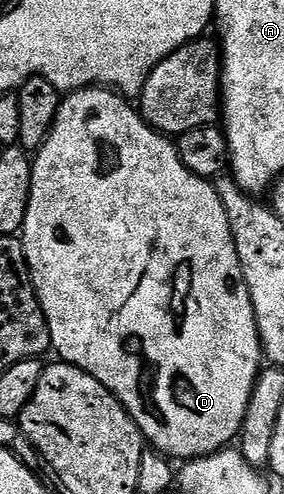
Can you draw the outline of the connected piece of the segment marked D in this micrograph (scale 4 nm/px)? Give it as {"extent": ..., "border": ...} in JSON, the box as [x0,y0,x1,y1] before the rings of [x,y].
{"extent":[21,85,265,461],"border":[[[96,85],[70,92],[60,102],[53,129],[33,159],[31,196],[21,242],[23,256],[27,258],[27,267],[31,271],[31,284],[35,287],[43,316],[49,325],[51,351],[59,354],[56,356],[62,362],[72,363],[77,369],[89,373],[89,377],[101,381],[101,385],[105,385],[105,389],[121,401],[129,417],[133,417],[141,429],[144,440],[154,450],[175,461],[188,461],[221,451],[238,440],[239,432],[243,430],[245,409],[249,409],[249,397],[259,380],[265,356],[253,313],[253,301],[233,245],[229,217],[225,217],[214,182],[197,177],[197,173],[189,170],[181,161],[178,146],[168,136],[152,129],[130,98],[114,89]]]}

